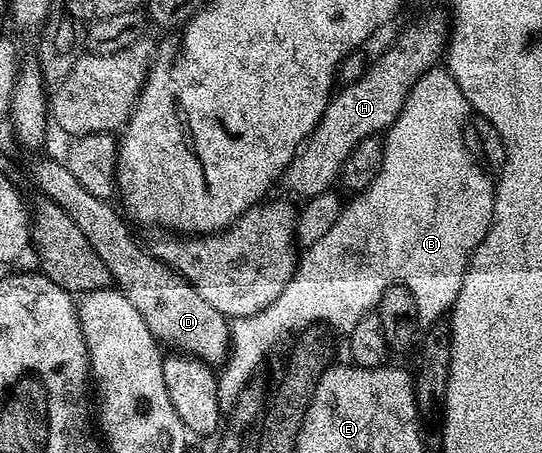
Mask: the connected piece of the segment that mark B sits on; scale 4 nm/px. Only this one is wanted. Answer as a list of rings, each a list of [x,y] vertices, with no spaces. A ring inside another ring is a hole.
[[[433,67],[416,82],[407,95],[401,114],[385,133],[383,161],[377,178],[373,178],[364,192],[351,201],[348,199],[343,205],[341,218],[333,222],[333,230],[328,230],[300,255],[293,278],[289,286],[281,290],[277,302],[265,306],[261,314],[249,314],[249,318],[230,321],[231,351],[217,372],[220,413],[229,414],[235,409],[241,390],[252,381],[251,374],[262,366],[263,359],[287,335],[290,337],[316,322],[353,325],[365,314],[374,313],[381,302],[381,294],[394,284],[404,284],[409,294],[413,294],[420,325],[440,323],[450,313],[471,256],[489,230],[495,205],[492,177],[469,154],[463,141],[463,127],[468,119],[469,105],[465,94],[461,94],[446,67]]]

